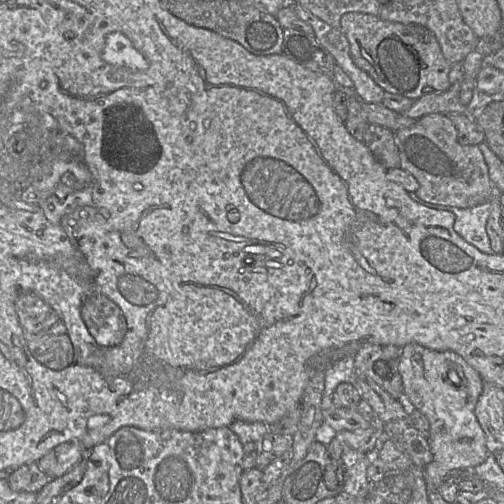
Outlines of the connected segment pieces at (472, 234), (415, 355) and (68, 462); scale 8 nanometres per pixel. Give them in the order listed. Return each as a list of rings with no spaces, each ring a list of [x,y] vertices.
[[[409,193],[409,195],[418,204],[454,214],[453,229],[459,236],[484,254],[494,253],[486,232],[486,223],[491,211],[490,201],[470,208],[457,208],[426,202],[417,197],[415,193]]]
[[[417,343],[401,348],[398,370],[406,405],[418,409],[430,424],[427,439],[434,461],[427,464],[423,472],[428,493],[438,491],[452,473],[471,470],[488,456],[485,434],[475,415],[483,380],[459,354],[450,350],[431,350]]]
[[[77,441],[62,443],[37,461],[38,467],[51,479],[64,475],[83,457],[85,448]]]

